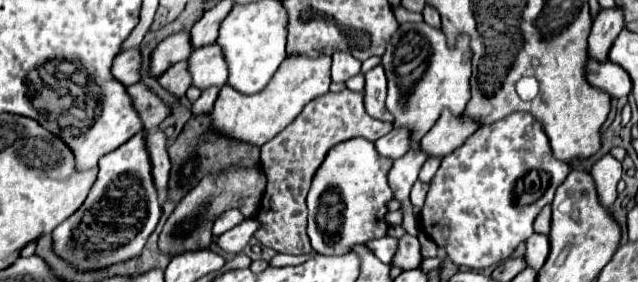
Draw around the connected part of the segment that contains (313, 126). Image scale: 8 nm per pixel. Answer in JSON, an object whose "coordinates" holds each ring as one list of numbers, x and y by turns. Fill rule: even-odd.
{"coordinates":[[344,89,340,93,328,91,312,99,302,113,282,129,274,139,262,145,262,169,268,177,266,193,262,197,257,218,269,220,268,225,258,229,254,237,266,247,272,247,278,253,288,255,306,255,312,253,310,239,306,235,306,193,310,189,310,181,316,169,322,165,324,157,332,147,344,143,354,137,364,137,368,141,376,141,388,131,392,131,392,123,378,121,370,117,364,109,364,95],[280,219,280,221,278,221]]}

